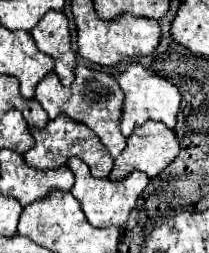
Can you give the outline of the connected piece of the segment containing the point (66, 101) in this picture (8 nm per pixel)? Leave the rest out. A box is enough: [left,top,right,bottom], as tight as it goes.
[34,65,126,157]

